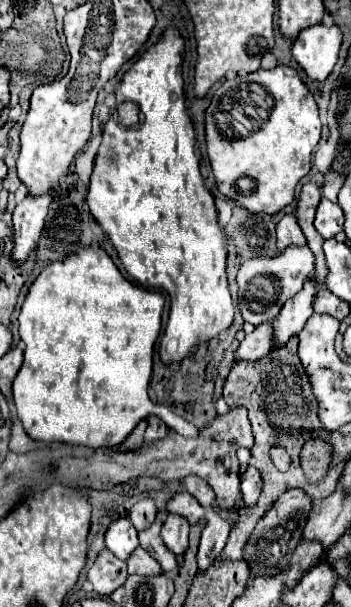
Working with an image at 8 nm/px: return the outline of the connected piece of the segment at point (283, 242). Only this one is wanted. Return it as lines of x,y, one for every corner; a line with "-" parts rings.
292,213
284,215
276,227
276,235
278,235
278,249
284,251
286,247
290,245
306,245
306,239
304,239
304,233
296,221
296,217

